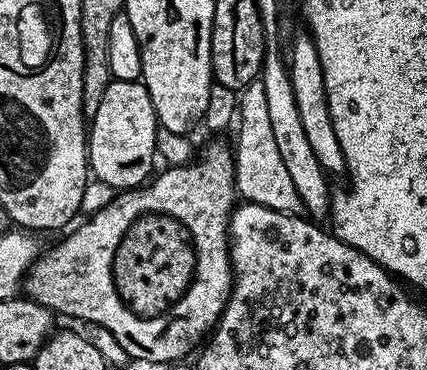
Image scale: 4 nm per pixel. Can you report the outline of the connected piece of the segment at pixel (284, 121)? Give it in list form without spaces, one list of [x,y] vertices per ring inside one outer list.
[[[269,42],[264,52],[262,82],[266,93],[266,109],[270,117],[272,140],[278,145],[278,153],[284,162],[284,172],[288,175],[291,186],[300,194],[309,216],[327,216],[330,211],[329,176],[322,169],[318,157],[314,157],[314,149],[310,149],[310,141],[306,141],[306,132],[302,129],[302,121],[298,118],[298,105],[294,105],[294,89],[290,85],[285,56],[279,55],[280,47]]]

